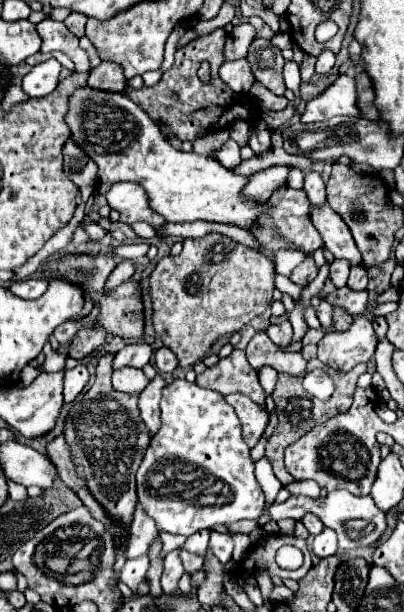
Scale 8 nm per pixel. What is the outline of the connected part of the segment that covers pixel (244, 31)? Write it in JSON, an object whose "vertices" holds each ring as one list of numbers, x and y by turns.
{"vertices":[[239,24,227,34,227,38,239,38,239,58,241,56,245,58,245,54,247,54,247,46,249,46,249,40,251,40,251,30,255,30,255,28]]}

